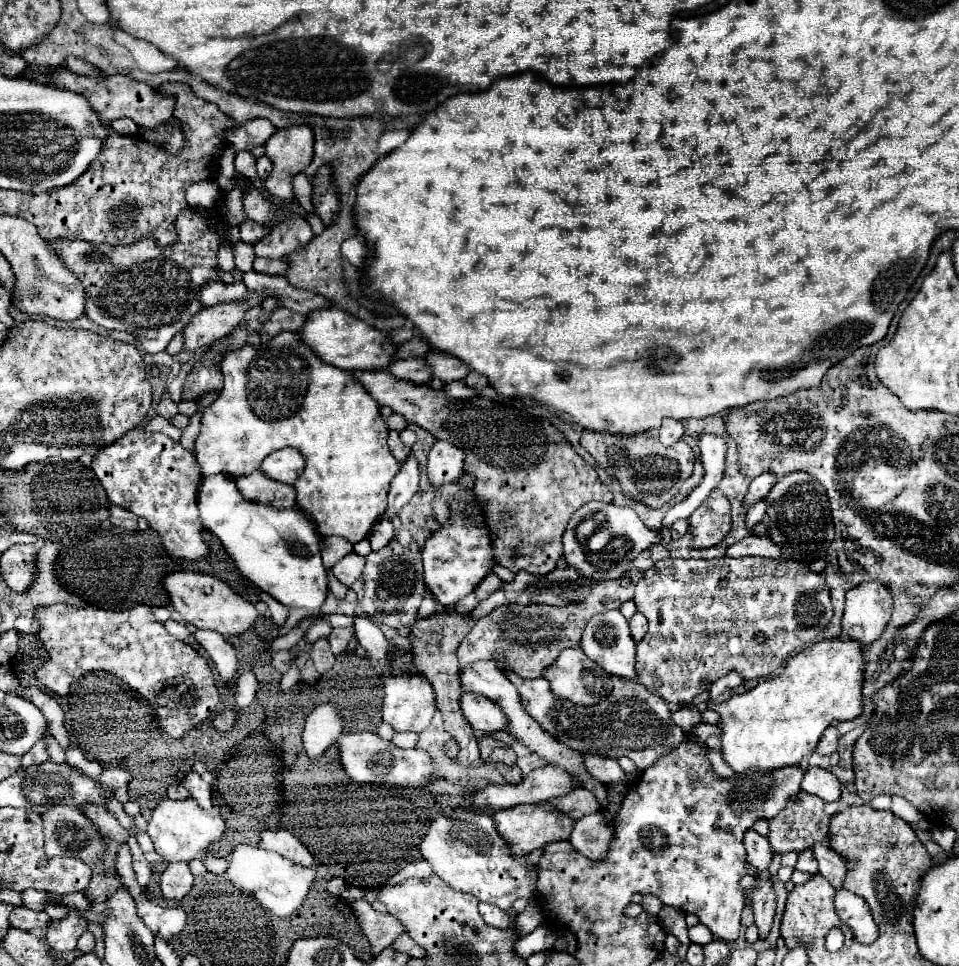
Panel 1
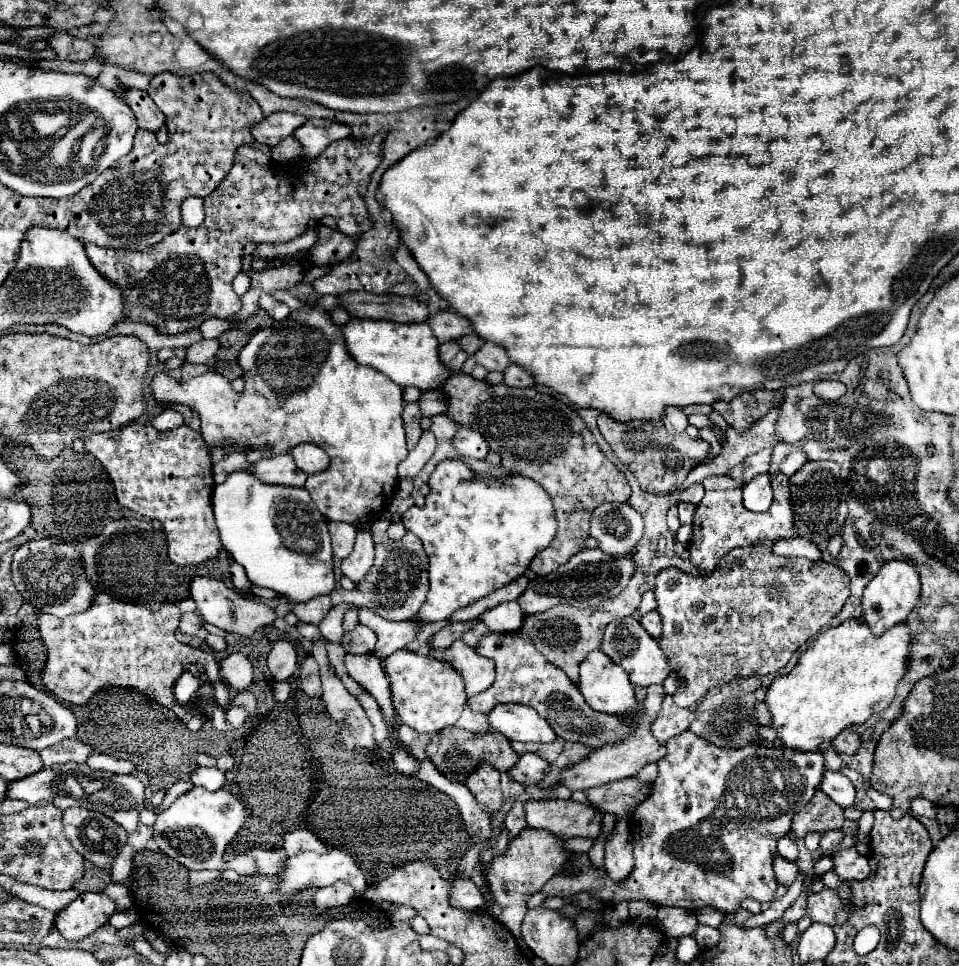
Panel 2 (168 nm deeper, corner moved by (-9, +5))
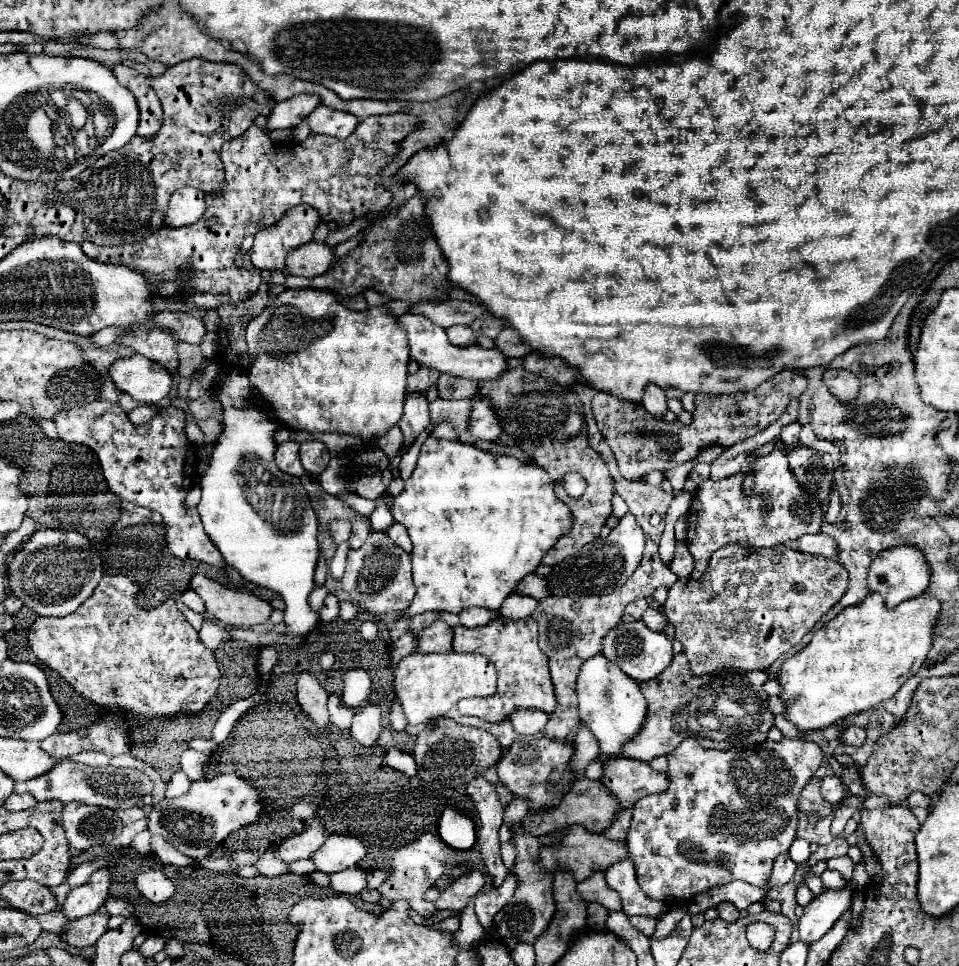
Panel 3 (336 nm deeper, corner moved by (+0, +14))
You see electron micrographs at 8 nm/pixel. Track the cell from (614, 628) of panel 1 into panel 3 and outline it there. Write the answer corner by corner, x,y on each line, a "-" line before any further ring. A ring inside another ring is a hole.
642,620
618,624
614,626
602,640
602,654
620,666
624,674
634,678
636,682
644,682
650,678
656,678
672,660
672,642
666,638
664,632
654,632
646,628

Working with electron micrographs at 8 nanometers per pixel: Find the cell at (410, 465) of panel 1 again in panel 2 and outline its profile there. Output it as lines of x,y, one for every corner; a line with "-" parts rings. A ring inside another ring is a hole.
423,431
417,447
409,451
409,455
399,463
399,477
417,477
425,463
431,459
435,451
435,437
431,431

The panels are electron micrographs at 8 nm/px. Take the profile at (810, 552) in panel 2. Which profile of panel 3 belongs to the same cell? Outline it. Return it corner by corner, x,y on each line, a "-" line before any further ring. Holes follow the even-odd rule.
806,534
806,536
800,536
796,544
798,544
798,550
824,556
824,558
834,558
838,554
838,544
830,540
828,534

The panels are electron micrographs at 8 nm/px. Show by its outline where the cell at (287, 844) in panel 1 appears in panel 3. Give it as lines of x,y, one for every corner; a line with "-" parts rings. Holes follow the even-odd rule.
312,824
310,828
306,828
304,832
300,834
294,834
290,838
286,838
282,844
280,844
280,858
284,862
290,862
290,860
300,860
300,858
310,858
310,854
314,850
318,850
324,840
326,840
326,832
318,826
318,824

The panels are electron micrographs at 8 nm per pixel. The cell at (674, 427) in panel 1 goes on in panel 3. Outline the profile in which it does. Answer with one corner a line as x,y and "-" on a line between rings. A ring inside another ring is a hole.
654,384
646,386
642,406
644,406
650,414
654,414
654,416
664,416
664,414
668,412
664,390
662,390
662,388
658,388
658,386
654,386

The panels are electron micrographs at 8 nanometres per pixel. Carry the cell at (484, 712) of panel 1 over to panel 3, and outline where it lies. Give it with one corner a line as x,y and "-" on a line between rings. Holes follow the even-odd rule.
518,708
518,712
512,712
510,718
512,728
522,734
522,736
534,736
538,732
544,730
546,722
548,722
548,714
542,710
534,710
534,708

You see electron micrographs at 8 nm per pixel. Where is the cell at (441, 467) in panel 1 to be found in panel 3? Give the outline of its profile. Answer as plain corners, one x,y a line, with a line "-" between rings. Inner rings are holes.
472,398
472,410
470,410
470,422
468,432
478,440
496,440
502,432
500,420
494,416
494,410
486,400

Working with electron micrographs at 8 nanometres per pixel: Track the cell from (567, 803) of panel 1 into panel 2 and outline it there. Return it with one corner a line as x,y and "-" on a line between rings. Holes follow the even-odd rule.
637,779
611,781
601,787
589,789
589,803
595,805
601,813
613,813
617,819
627,819
633,815
635,807
647,799
651,793
649,783
641,783

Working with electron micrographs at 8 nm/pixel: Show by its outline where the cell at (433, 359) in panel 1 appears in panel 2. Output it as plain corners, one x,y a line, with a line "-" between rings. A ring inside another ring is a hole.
485,343
477,353
475,353
475,363
491,369
491,371
505,371
511,365
511,359
507,357
507,351
501,345
495,343

